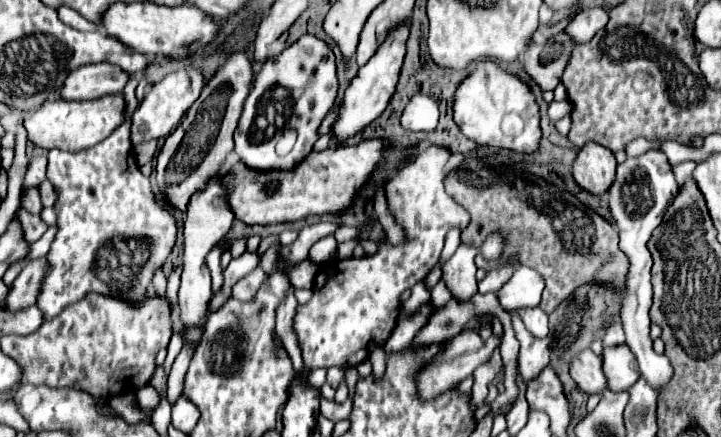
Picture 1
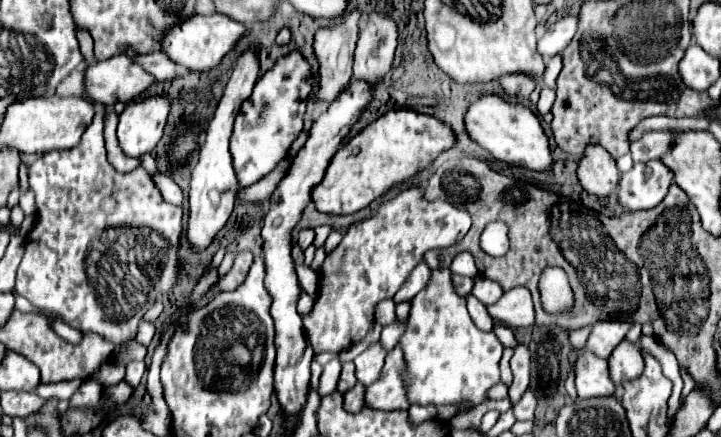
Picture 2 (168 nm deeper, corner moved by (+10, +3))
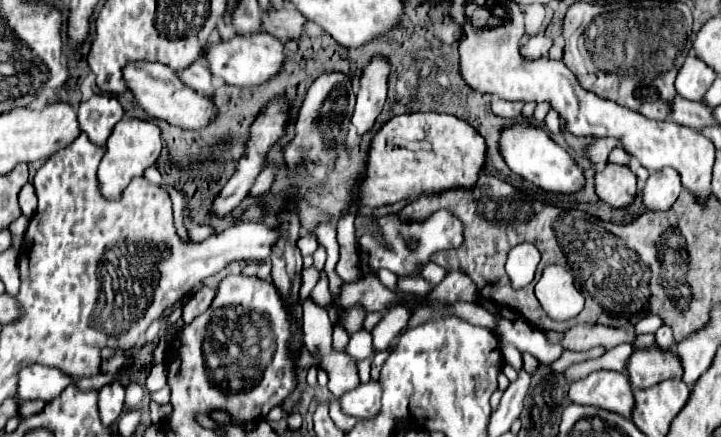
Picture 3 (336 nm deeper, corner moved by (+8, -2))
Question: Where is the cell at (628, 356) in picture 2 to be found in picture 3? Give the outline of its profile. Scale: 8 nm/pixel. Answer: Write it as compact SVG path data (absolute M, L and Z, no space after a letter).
M650 345L646 349L634 351L628 361L628 377L632 387L646 389L666 379L680 379L684 373L678 353Z

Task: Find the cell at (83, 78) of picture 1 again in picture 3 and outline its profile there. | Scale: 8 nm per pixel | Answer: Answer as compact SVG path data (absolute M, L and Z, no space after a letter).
M130 63L124 75L134 99L138 99L138 105L154 119L166 121L180 129L204 129L216 117L216 107L212 99L198 95L194 89L182 83L170 67L162 63Z

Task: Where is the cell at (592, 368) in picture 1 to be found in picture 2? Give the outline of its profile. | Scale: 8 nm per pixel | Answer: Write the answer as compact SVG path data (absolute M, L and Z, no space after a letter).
M592 352L580 354L574 366L574 378L580 398L610 396L616 390L608 378L608 362L604 358L594 356Z

